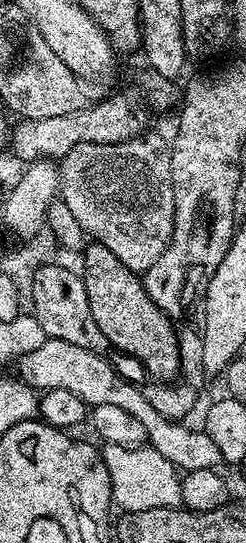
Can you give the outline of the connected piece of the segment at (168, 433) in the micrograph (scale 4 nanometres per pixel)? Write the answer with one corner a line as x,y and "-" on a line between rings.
48,338
44,344
37,346
37,350
25,354
17,361
17,376
36,390
73,390
73,394
77,394
77,398
81,398
89,406
103,403
119,406
144,426
146,443
155,448
161,458
169,458
171,465
184,473
202,468
218,469
224,463
221,450
213,446
213,438
209,438
202,430
194,432
193,429
186,428
186,423
157,414
157,410
149,406
146,391
142,387
134,388
125,377
118,376
114,366
105,357
106,355
85,350
85,346
73,346
73,342

